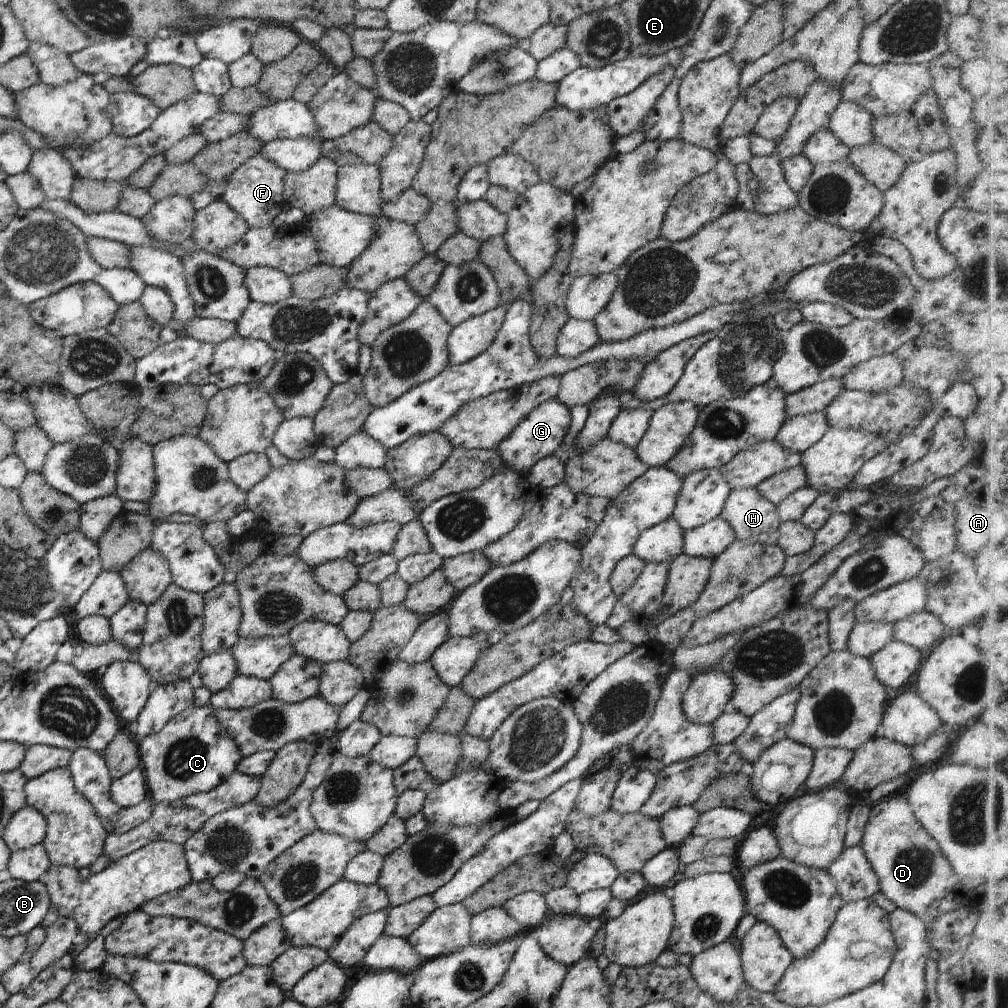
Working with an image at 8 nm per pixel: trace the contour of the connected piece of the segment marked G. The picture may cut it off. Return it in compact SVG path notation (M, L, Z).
M552 399L536 405L520 422L512 429L512 432L504 437L494 448L503 462L517 472L530 470L536 462L544 457L558 454L560 443L564 438L570 422L570 409L559 400Z

